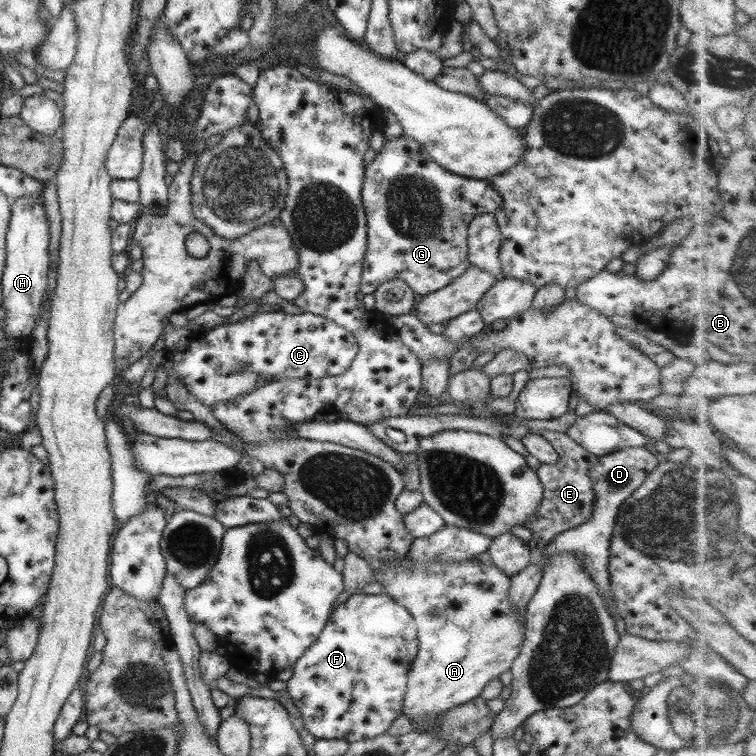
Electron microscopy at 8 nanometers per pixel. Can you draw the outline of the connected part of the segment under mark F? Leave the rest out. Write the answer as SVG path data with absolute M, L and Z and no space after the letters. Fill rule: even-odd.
M355 593L332 609L319 636L295 661L291 677L286 681L287 694L299 711L302 725L314 740L337 739L352 743L375 738L386 732L391 722L402 714L407 673L418 649L416 634L411 614L383 593Z

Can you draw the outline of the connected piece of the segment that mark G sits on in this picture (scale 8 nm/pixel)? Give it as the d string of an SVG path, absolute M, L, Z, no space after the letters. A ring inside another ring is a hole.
M403 135L385 139L371 163L364 166L360 199L367 228L367 247L359 285L361 294L372 294L382 282L399 279L422 296L442 289L468 270L471 265L466 247L468 224L475 216L495 212L502 201L488 180L475 180L450 173L435 164L419 143Z

